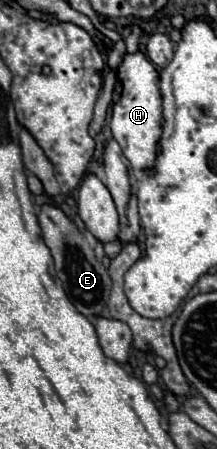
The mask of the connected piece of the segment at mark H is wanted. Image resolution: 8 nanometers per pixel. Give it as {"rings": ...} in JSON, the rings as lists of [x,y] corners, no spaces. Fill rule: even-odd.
{"rings":[[[133,53],[125,55],[123,63],[116,71],[117,85],[113,93],[113,119],[111,133],[113,139],[123,149],[123,155],[129,159],[133,169],[145,171],[151,169],[157,159],[157,143],[161,139],[161,91],[159,91],[159,73],[155,65],[143,55]]]}

